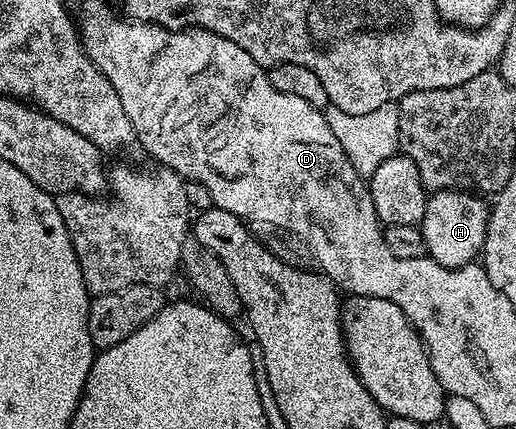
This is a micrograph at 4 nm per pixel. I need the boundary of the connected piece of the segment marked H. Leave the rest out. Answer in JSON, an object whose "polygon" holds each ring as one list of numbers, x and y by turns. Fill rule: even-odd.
{"polygon":[[447,190,432,192,425,200,425,212,419,224,428,258,435,260,444,267,462,267,474,262,485,249,485,234,489,224,489,213,490,208,480,194]]}

